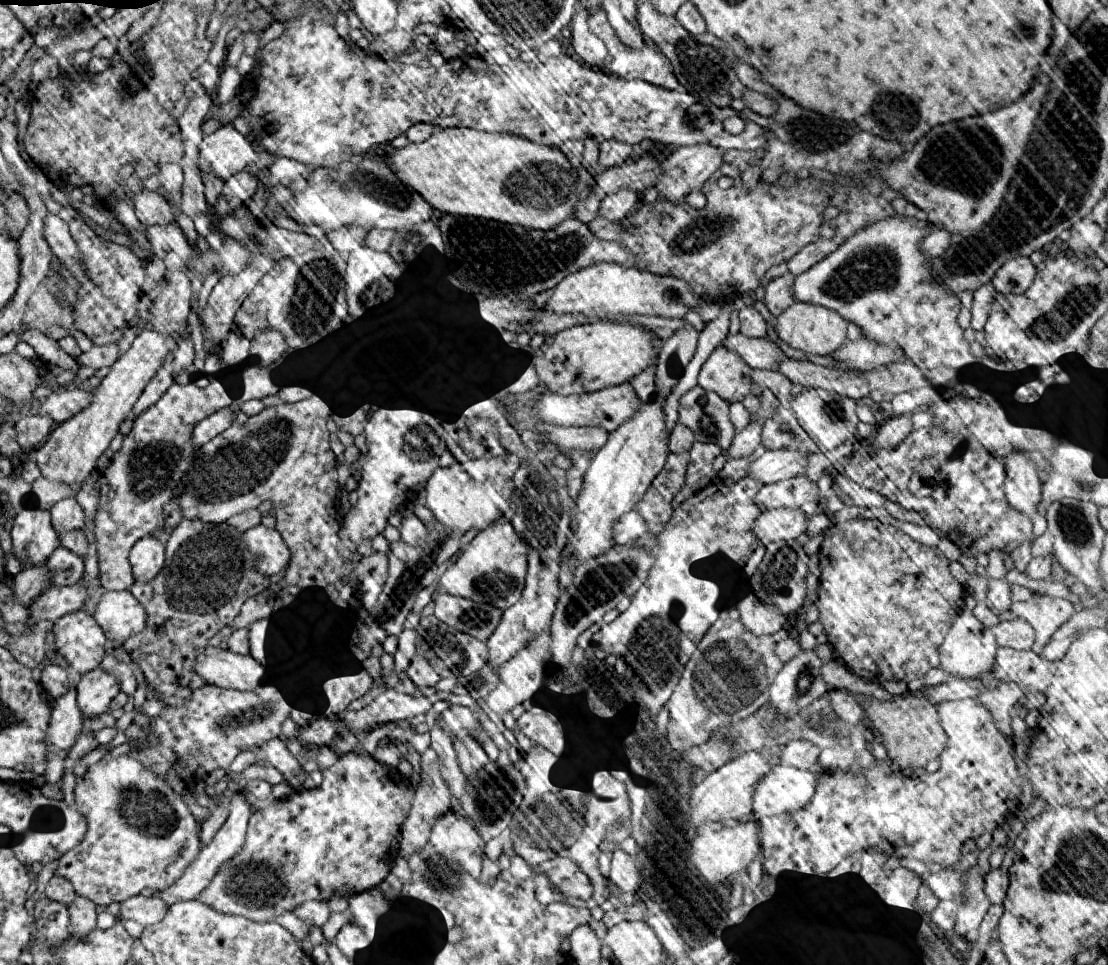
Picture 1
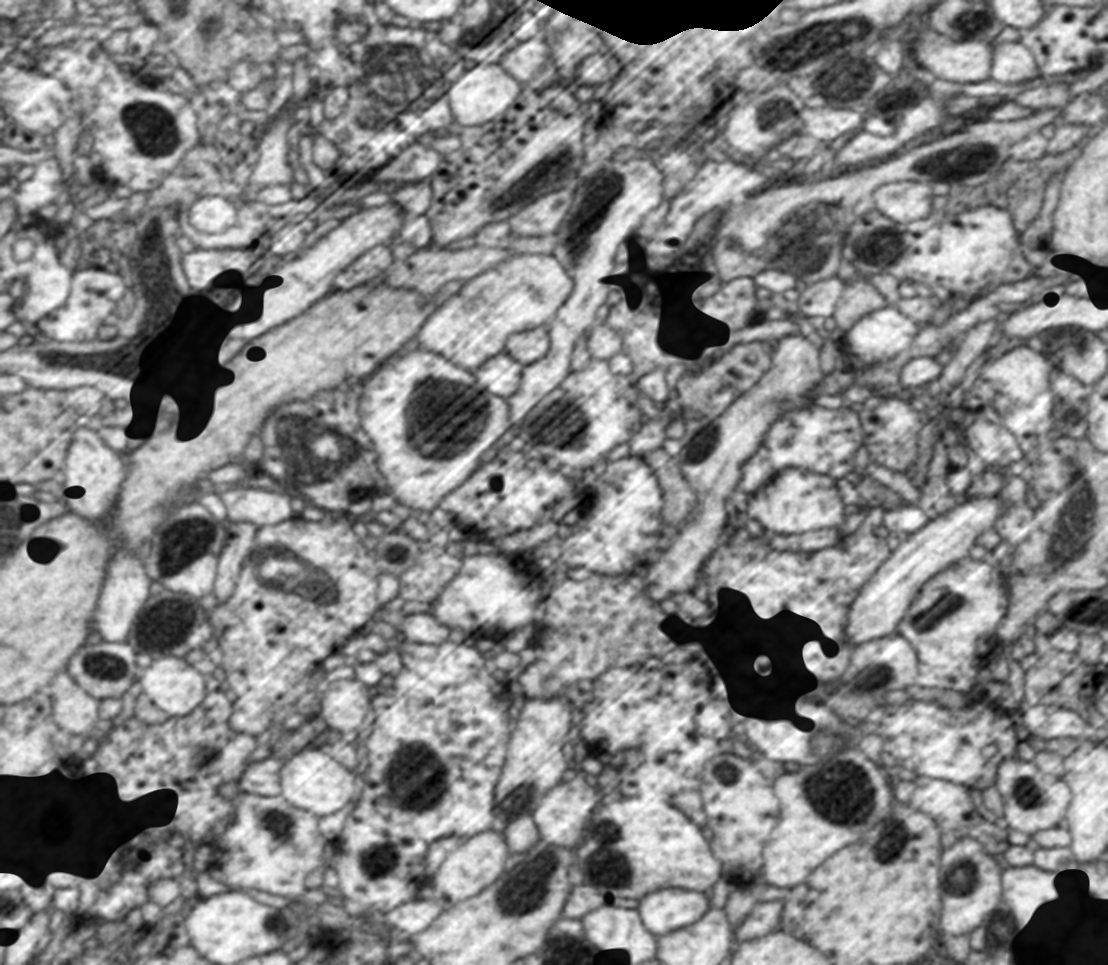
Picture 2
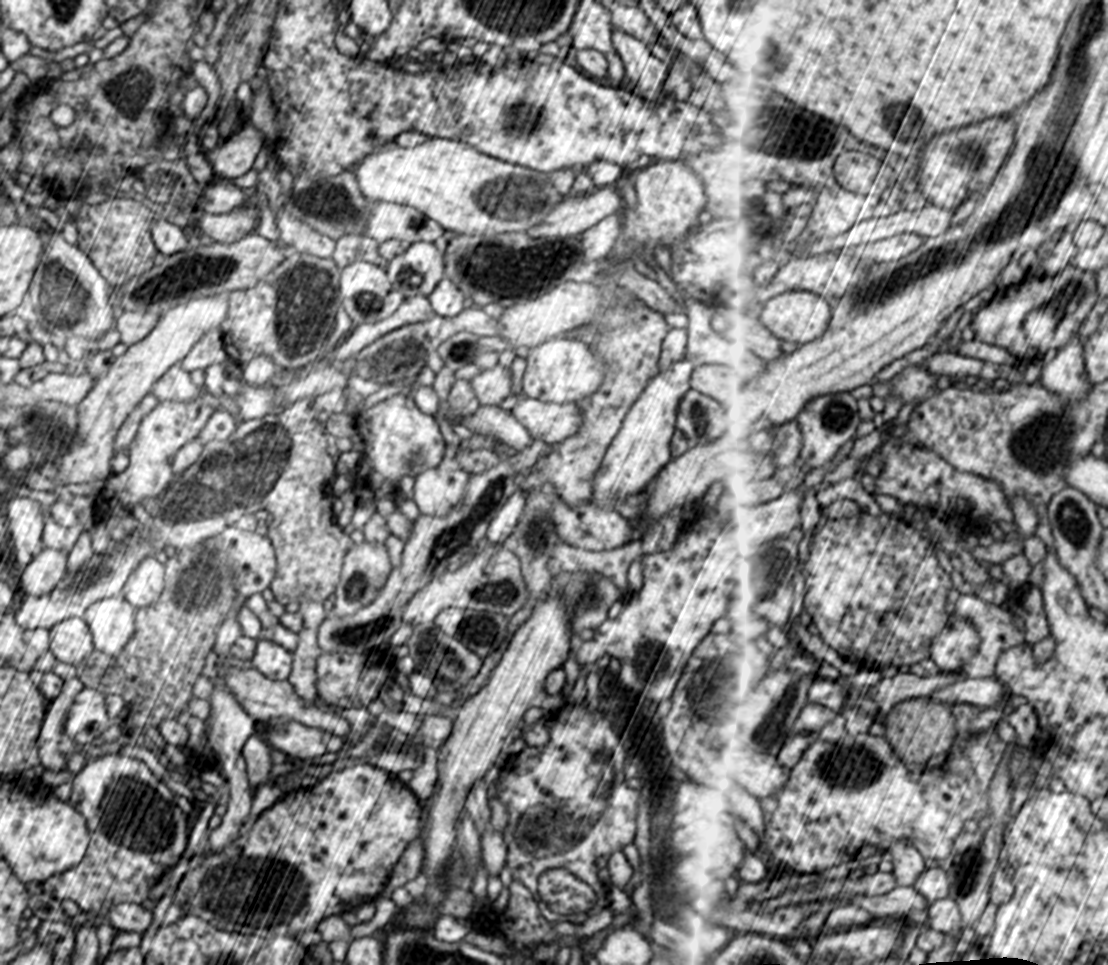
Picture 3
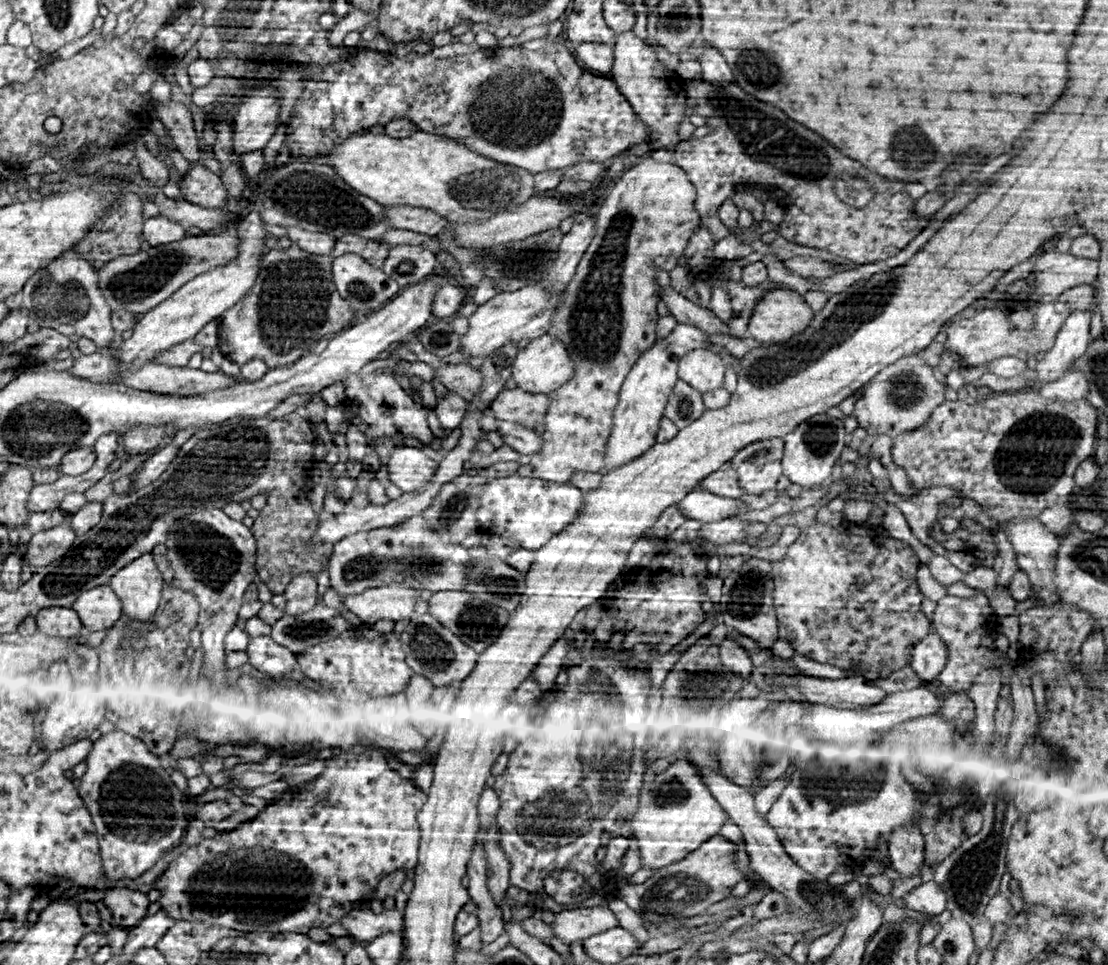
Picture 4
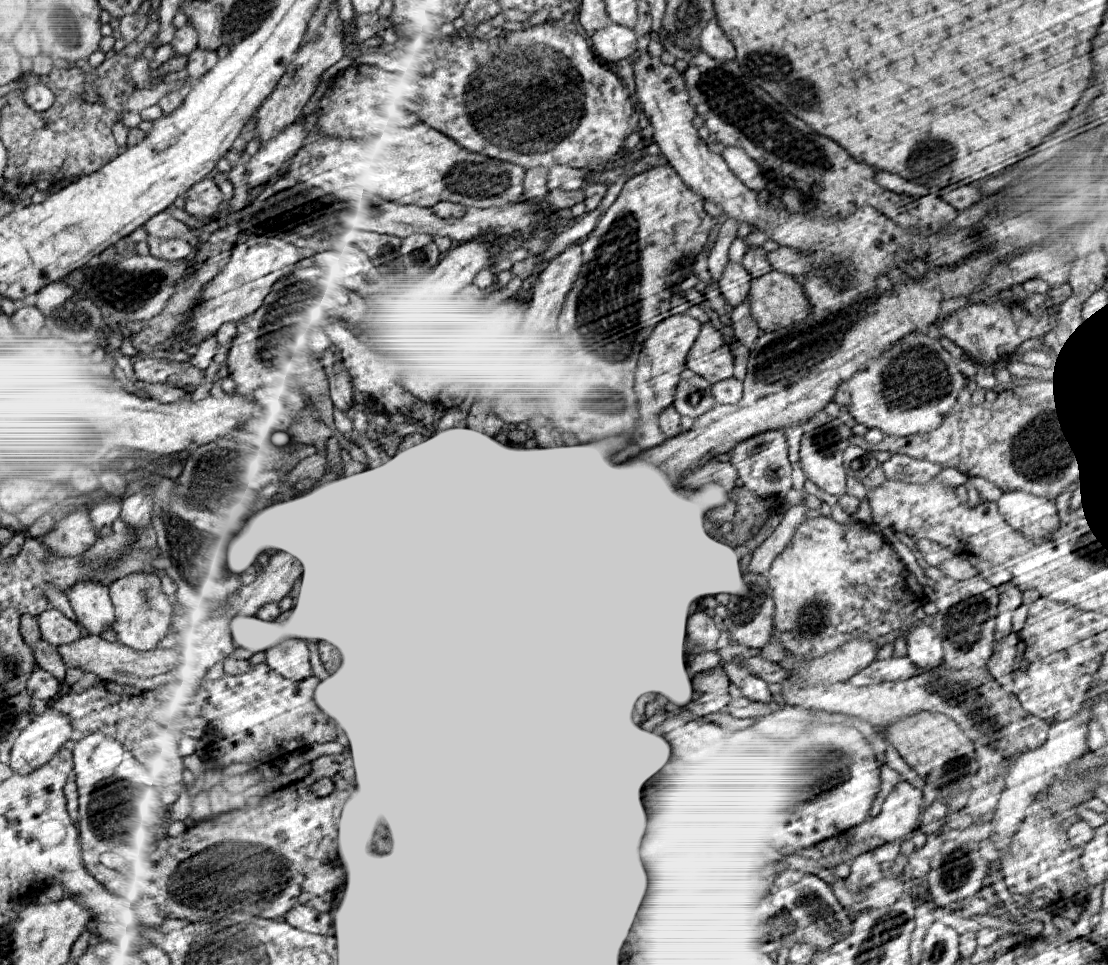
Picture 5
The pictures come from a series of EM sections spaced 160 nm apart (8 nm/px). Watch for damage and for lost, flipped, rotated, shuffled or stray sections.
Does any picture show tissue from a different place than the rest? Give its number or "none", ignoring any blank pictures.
2

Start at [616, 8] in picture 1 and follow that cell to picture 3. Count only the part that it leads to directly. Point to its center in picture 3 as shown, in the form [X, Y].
[646, 77]

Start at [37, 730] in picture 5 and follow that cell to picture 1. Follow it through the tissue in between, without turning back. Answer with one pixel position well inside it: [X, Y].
[96, 691]

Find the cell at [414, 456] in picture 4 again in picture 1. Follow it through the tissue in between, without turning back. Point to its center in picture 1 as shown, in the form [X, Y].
[470, 495]

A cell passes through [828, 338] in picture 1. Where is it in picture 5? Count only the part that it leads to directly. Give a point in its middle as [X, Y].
[778, 303]

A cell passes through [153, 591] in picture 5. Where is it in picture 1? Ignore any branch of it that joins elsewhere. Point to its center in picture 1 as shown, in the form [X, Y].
[149, 560]

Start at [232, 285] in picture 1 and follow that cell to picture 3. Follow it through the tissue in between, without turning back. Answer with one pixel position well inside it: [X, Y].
[210, 351]

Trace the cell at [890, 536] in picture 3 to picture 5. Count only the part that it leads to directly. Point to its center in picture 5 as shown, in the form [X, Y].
[835, 583]

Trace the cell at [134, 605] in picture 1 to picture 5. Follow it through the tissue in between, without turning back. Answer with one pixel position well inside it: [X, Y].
[92, 604]

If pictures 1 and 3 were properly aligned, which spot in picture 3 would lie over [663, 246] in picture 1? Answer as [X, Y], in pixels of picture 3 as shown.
[663, 255]

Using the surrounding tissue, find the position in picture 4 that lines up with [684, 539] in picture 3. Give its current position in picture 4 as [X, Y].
[676, 529]

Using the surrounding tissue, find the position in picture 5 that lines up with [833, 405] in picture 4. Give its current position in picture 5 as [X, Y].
[844, 396]

